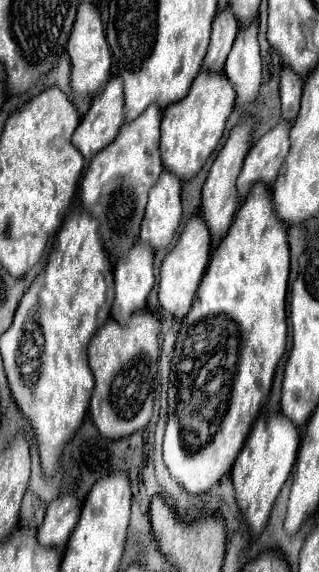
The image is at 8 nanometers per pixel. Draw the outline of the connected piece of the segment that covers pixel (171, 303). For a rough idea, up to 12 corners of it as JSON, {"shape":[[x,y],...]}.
{"shape":[[193,216],[165,256],[159,302],[185,318],[205,274],[211,236]]}

